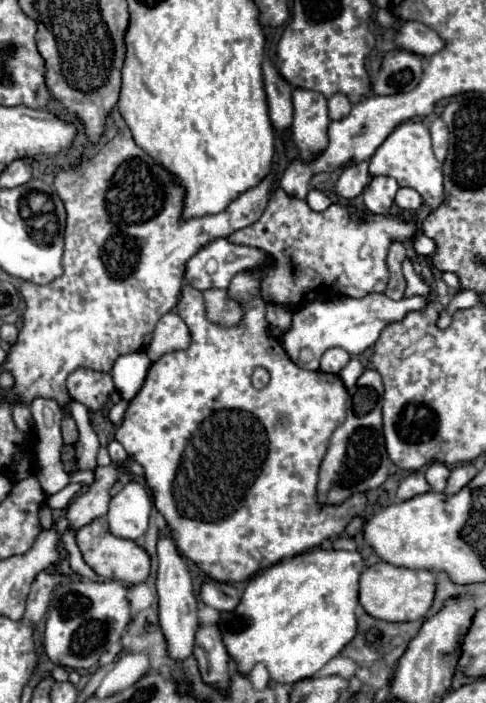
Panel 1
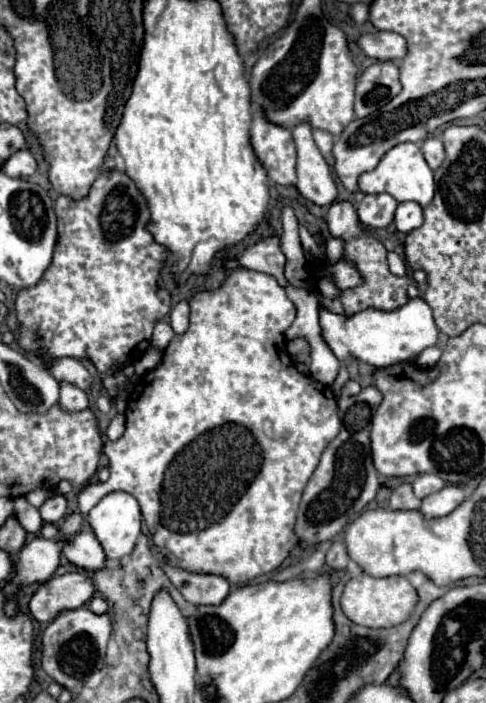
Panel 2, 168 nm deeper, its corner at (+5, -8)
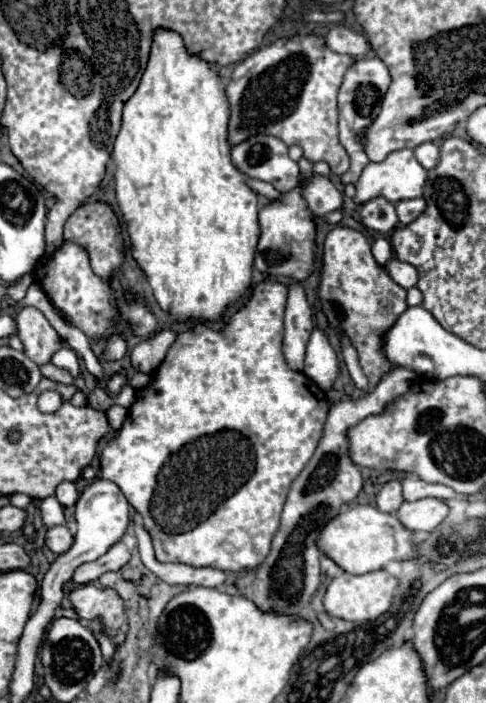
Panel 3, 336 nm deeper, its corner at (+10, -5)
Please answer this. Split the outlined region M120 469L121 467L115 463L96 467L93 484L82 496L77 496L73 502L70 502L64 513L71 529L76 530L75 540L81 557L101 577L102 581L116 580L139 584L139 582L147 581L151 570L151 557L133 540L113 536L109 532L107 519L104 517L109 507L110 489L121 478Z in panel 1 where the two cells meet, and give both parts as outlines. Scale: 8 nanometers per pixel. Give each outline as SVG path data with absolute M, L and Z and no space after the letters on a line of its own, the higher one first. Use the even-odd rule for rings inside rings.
M115 463L94 469L93 484L82 496L77 496L65 510L69 526L80 530L83 526L107 515L110 502L110 489L121 478L120 469Z
M105 517L97 518L80 530L76 530L75 540L81 557L101 577L102 581L116 580L125 581L129 584L147 581L151 570L151 557L145 549L138 546L133 540L113 536L109 532Z

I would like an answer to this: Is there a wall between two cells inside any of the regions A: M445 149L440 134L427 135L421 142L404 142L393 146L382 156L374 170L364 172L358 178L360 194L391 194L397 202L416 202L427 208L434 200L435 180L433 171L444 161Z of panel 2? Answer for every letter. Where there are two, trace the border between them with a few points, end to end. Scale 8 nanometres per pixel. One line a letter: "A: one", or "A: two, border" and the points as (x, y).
A: two, border (420, 142), (423, 157), (432, 171)

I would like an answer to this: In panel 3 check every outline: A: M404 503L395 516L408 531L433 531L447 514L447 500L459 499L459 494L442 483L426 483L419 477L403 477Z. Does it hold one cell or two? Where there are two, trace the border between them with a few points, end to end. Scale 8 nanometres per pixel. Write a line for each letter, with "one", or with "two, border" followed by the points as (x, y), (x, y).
A: two, border (404, 502), (426, 497), (440, 498), (445, 502)

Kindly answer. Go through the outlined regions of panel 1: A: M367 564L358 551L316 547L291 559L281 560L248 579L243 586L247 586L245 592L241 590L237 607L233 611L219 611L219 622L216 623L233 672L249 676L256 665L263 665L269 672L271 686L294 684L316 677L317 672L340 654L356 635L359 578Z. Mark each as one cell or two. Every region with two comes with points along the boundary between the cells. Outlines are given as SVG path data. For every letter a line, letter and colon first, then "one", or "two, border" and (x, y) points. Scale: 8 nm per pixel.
A: one

